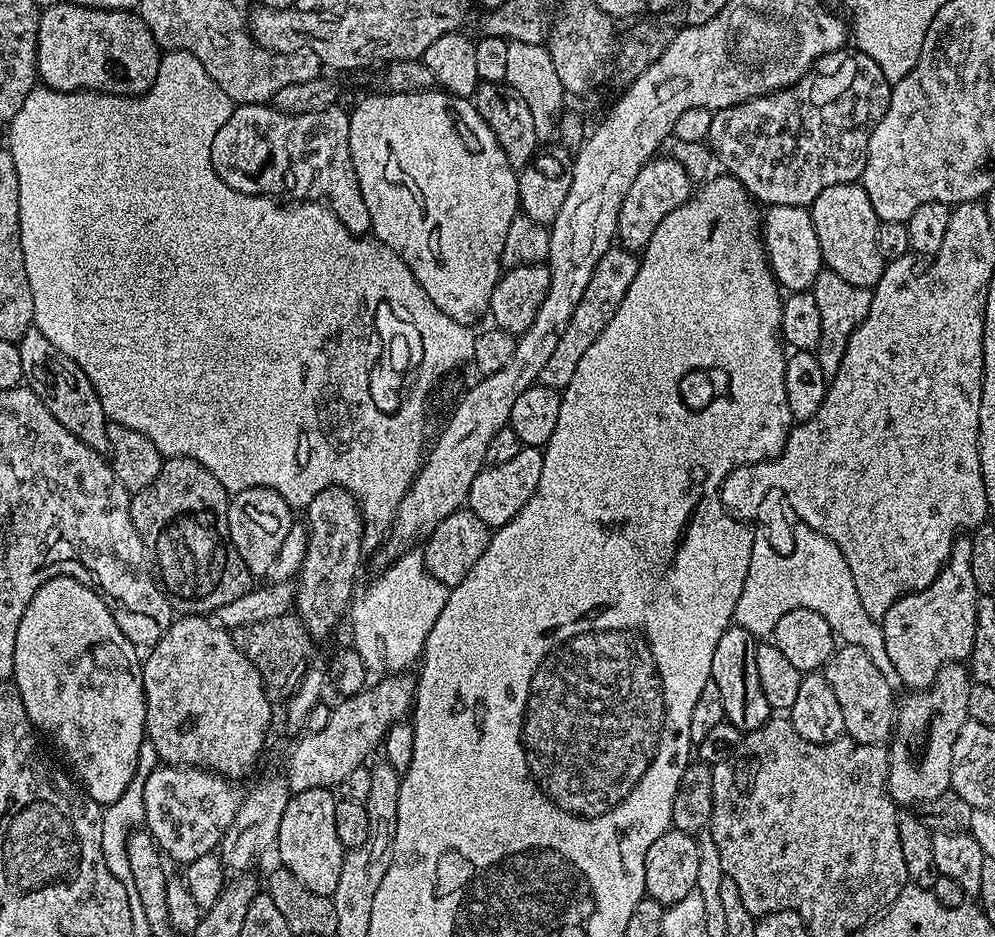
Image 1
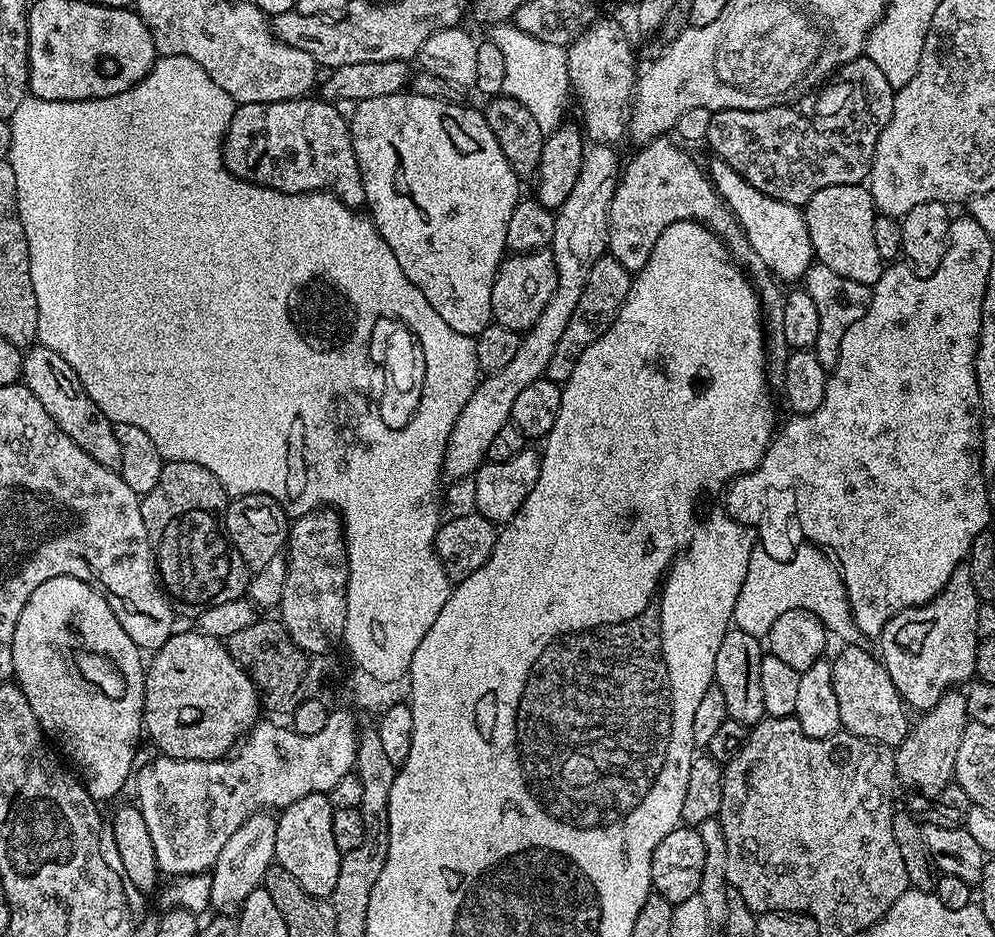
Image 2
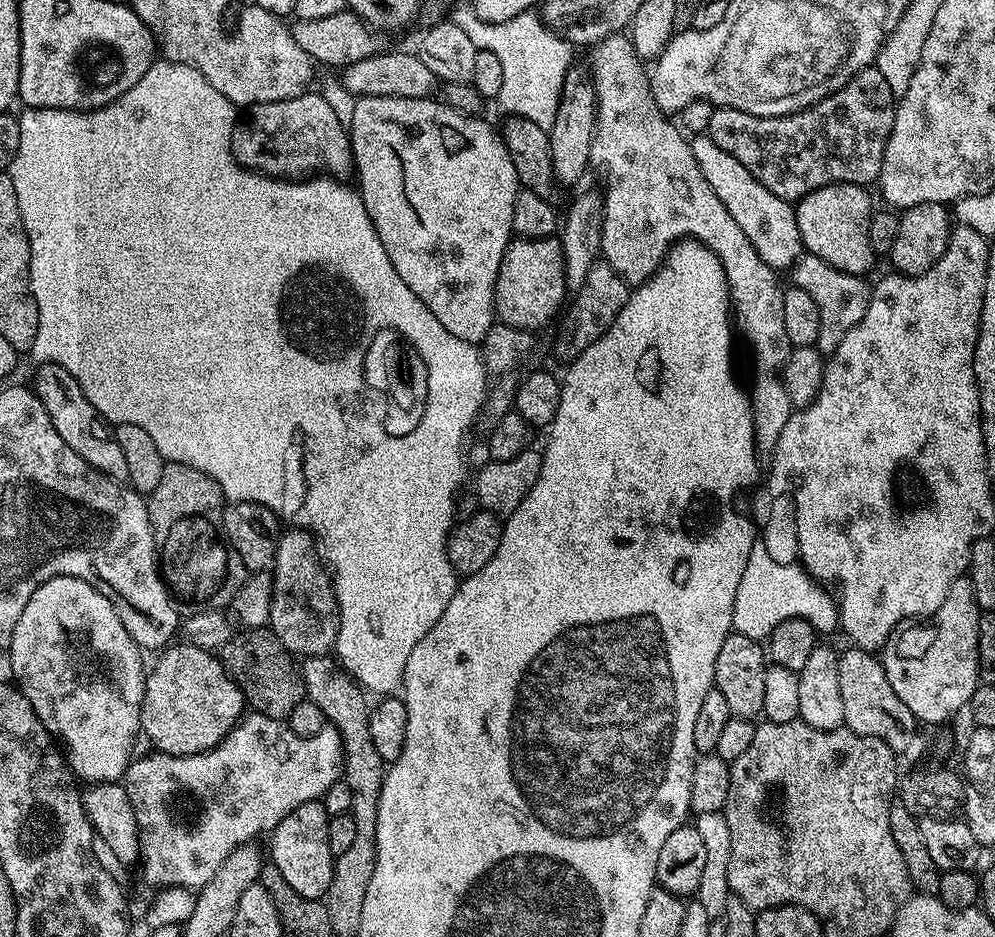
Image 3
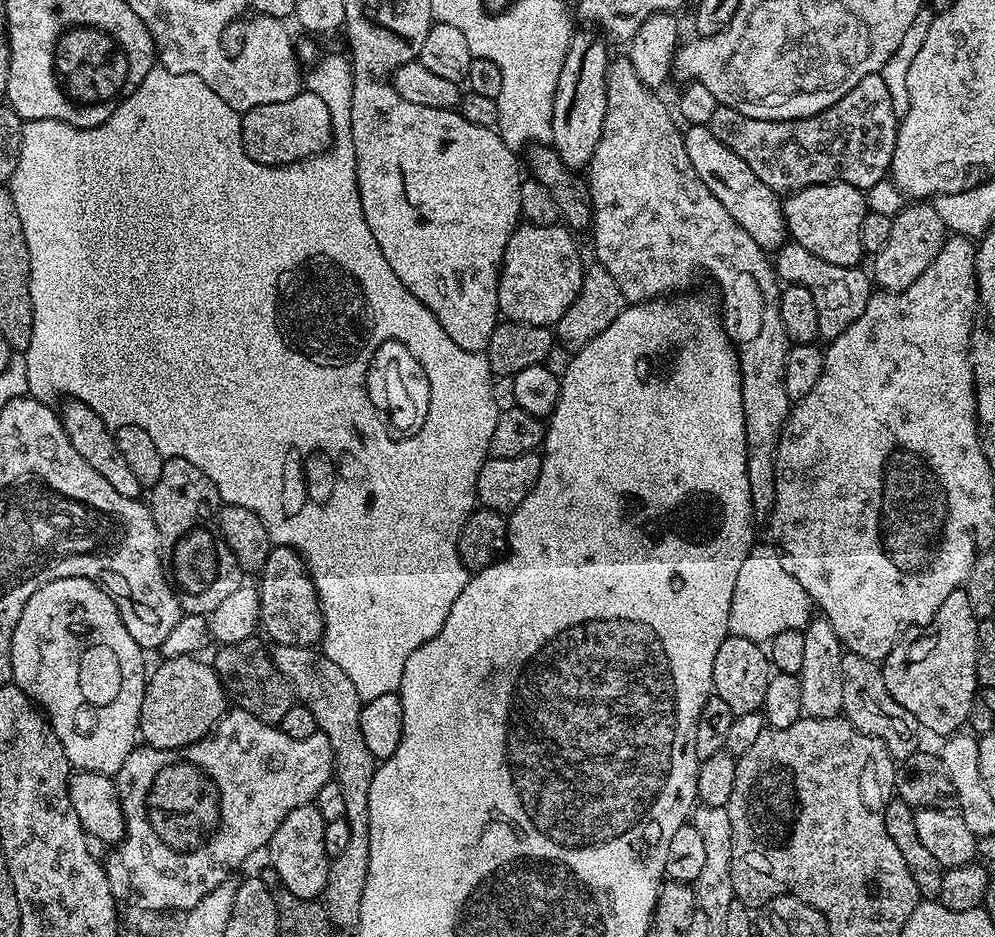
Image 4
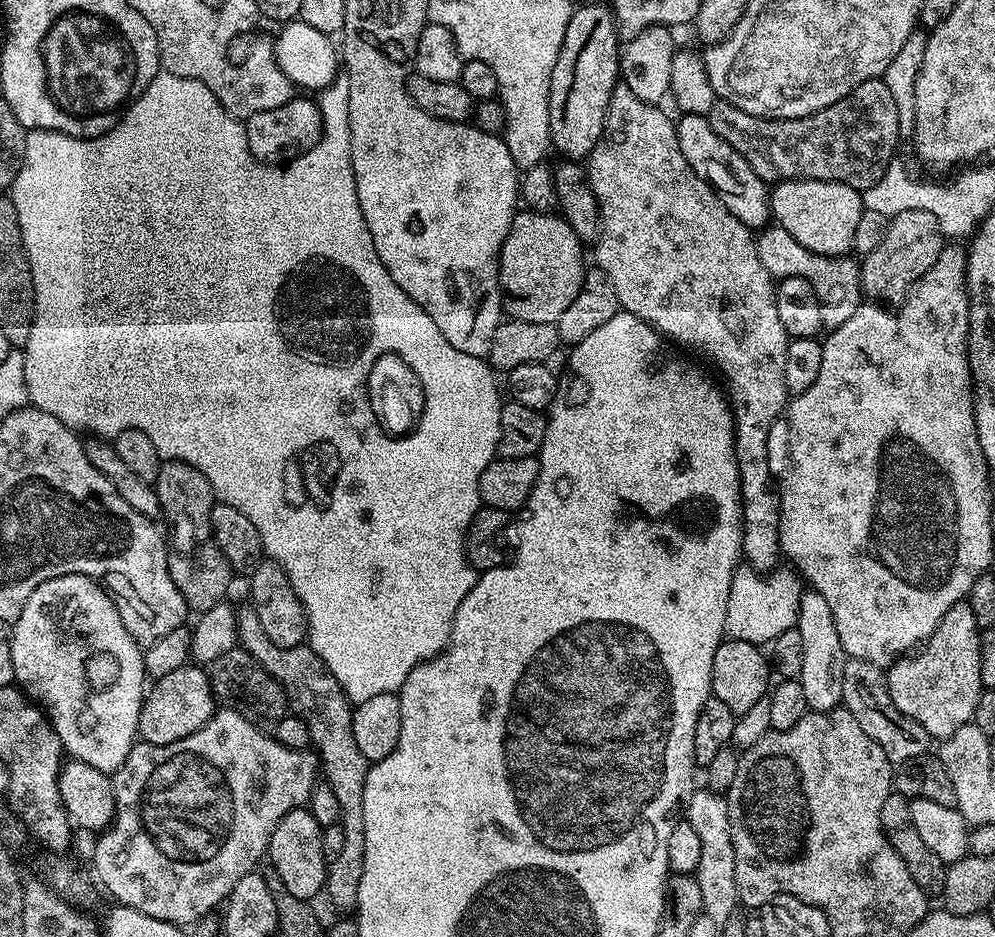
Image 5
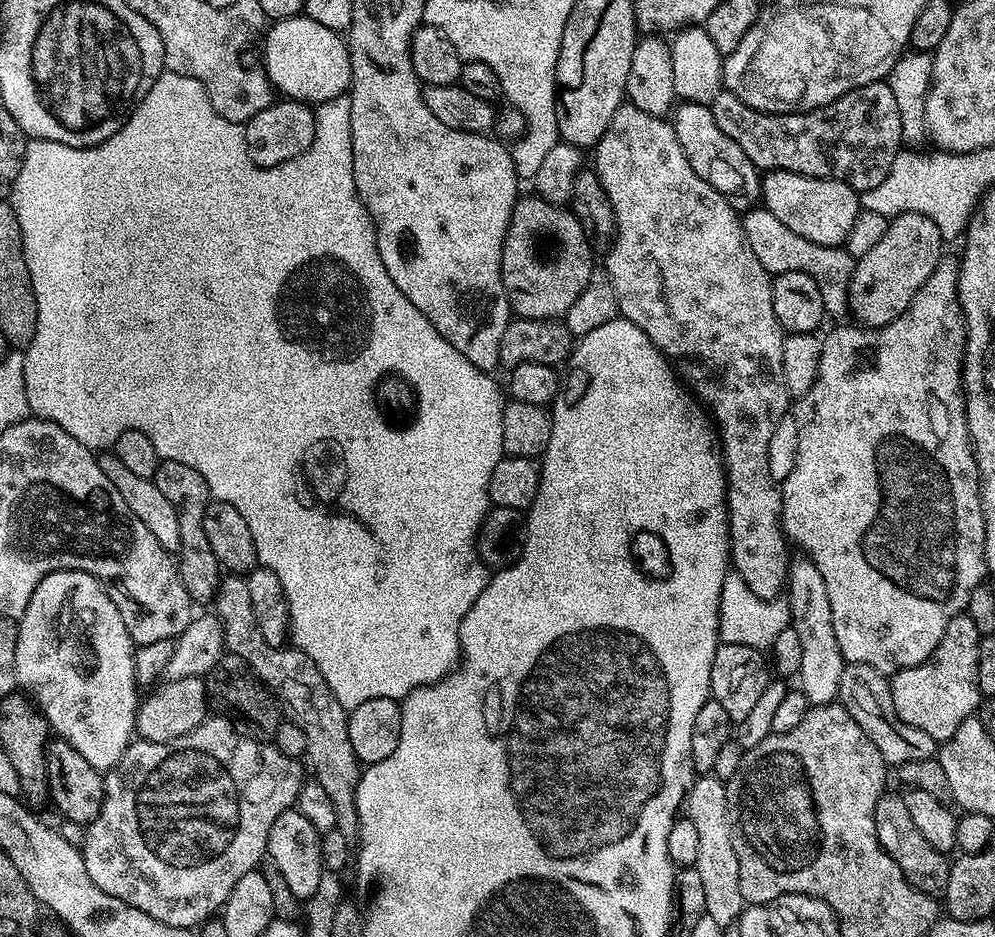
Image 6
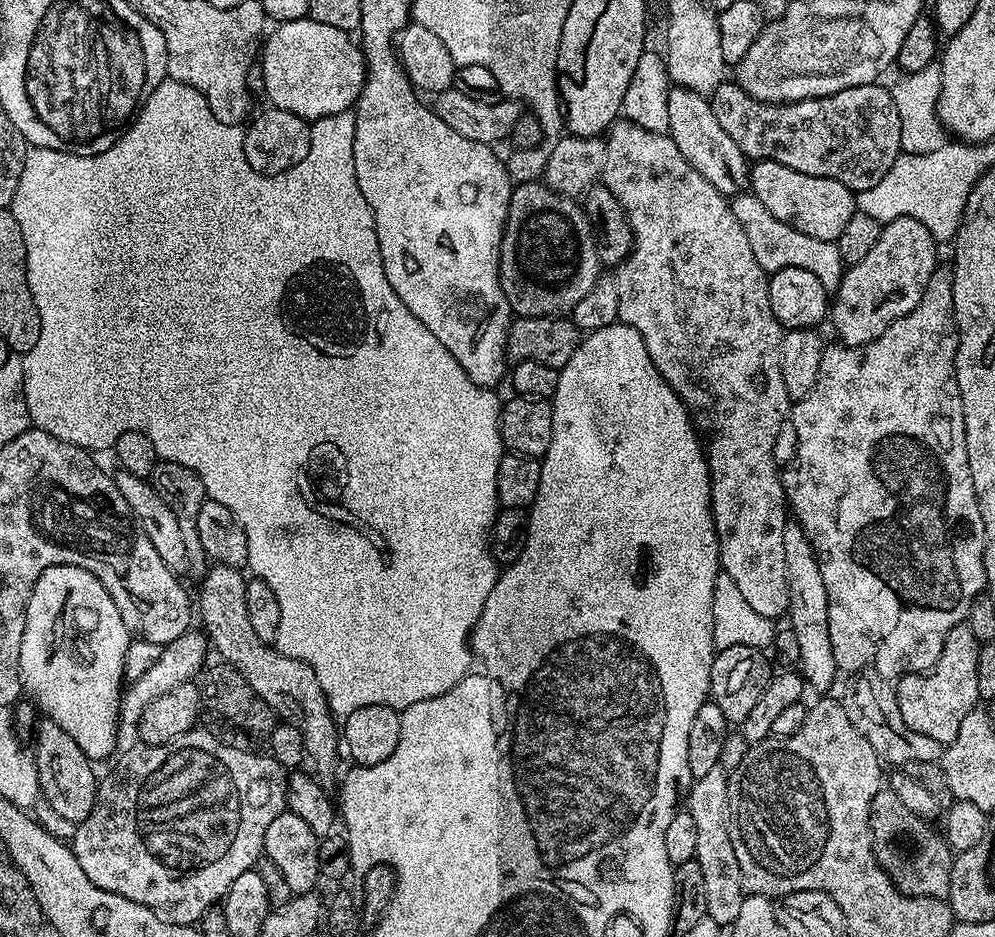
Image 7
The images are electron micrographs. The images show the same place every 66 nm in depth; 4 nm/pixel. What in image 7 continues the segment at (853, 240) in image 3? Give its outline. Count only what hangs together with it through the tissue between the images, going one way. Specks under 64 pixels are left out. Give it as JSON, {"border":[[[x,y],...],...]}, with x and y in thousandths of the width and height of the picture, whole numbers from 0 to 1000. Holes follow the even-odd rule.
{"border":[[[777,171],[759,172],[752,185],[752,194],[755,208],[760,209],[762,216],[766,216],[766,220],[770,220],[770,224],[774,224],[774,228],[778,228],[778,233],[782,233],[782,237],[790,237],[790,241],[798,241],[798,245],[806,245],[806,250],[814,250],[814,254],[826,254],[827,256],[842,255],[846,250],[846,244],[850,241],[850,237],[854,237],[856,229],[862,225],[859,208],[853,201],[846,199],[846,194],[838,194],[838,190],[822,190],[818,186],[802,186],[802,181],[794,181],[794,177],[786,177],[786,173],[778,173]]]}

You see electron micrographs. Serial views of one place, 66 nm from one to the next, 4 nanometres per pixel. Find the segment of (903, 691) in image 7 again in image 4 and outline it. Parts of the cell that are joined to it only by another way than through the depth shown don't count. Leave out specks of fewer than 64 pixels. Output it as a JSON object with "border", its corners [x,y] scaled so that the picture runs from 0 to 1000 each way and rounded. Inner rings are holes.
{"border":[[[968,628],[959,630],[959,634],[955,634],[955,638],[951,638],[951,642],[947,642],[947,647],[943,651],[943,655],[937,661],[936,666],[932,667],[930,679],[921,679],[918,683],[910,682],[908,685],[897,687],[894,698],[886,707],[888,714],[888,727],[890,728],[890,736],[894,736],[894,745],[898,745],[898,749],[903,749],[903,753],[907,753],[907,758],[915,758],[915,762],[919,762],[919,766],[925,773],[926,778],[930,782],[938,781],[944,788],[952,788],[968,778],[973,772],[973,763],[975,762],[975,753],[979,749],[983,737],[981,729],[981,691],[983,689],[983,663],[979,651],[975,648],[975,638],[971,638]]]}

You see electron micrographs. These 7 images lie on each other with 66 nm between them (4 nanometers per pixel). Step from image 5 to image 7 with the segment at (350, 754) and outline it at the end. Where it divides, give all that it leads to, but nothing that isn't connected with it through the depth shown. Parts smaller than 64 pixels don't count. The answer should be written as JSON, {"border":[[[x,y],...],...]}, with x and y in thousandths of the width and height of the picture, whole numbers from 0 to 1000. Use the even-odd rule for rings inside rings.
{"border":[[[214,601],[204,612],[201,645],[199,640],[199,657],[200,661],[201,657],[205,661],[204,673],[216,699],[218,696],[222,705],[239,715],[239,719],[243,719],[243,724],[251,728],[251,736],[255,736],[255,741],[259,741],[259,745],[263,745],[267,753],[276,758],[282,769],[294,773],[299,778],[304,783],[307,808],[312,815],[314,811],[313,819],[318,831],[324,840],[333,842],[340,832],[338,810],[342,803],[344,807],[344,785],[340,780],[339,765],[334,763],[328,749],[328,741],[324,732],[320,732],[320,724],[316,724],[316,715],[312,715],[308,707],[283,698],[272,686],[265,686],[255,677],[245,646],[248,628],[245,613],[240,606],[218,601]]]}

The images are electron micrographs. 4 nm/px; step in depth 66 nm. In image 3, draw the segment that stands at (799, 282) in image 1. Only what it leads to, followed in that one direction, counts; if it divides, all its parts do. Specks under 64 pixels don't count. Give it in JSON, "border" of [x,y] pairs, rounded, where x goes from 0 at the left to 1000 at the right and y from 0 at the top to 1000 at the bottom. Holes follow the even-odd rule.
{"border":[[[711,143],[696,144],[693,153],[710,194],[714,194],[714,203],[722,207],[726,220],[734,224],[734,233],[738,233],[746,250],[754,254],[758,267],[762,267],[762,275],[775,286],[795,287],[809,272],[806,250],[802,250],[799,221],[793,215],[782,211],[782,207],[774,207],[774,203],[770,203],[770,199],[766,199],[766,194],[762,194],[762,190],[758,190],[746,173],[742,173],[742,169],[730,164],[730,160],[726,160],[726,156],[722,156],[722,152],[715,149]]]}

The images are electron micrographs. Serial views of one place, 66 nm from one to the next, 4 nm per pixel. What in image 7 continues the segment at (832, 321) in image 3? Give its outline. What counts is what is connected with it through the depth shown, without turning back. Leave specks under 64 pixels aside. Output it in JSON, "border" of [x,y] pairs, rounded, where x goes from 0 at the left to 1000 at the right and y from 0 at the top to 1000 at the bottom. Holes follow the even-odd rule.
{"border":[[[745,207],[735,210],[736,227],[742,233],[742,241],[750,249],[754,257],[754,267],[758,267],[758,275],[762,275],[762,284],[773,292],[786,288],[790,284],[806,284],[806,288],[814,288],[820,293],[822,301],[833,312],[839,314],[850,289],[846,271],[839,256],[814,254],[814,250],[806,250],[806,245],[798,245],[798,241],[790,241],[790,237],[782,237],[766,216],[755,207]]]}

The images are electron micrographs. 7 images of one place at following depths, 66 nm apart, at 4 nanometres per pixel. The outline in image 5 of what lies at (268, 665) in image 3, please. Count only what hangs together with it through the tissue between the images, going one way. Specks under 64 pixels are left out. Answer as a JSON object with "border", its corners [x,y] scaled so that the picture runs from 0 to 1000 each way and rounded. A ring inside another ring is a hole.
{"border":[[[235,691],[223,702],[215,702],[208,710],[213,742],[224,755],[233,756],[258,775],[275,775],[284,764],[290,763],[289,746],[285,733],[243,691]]]}

